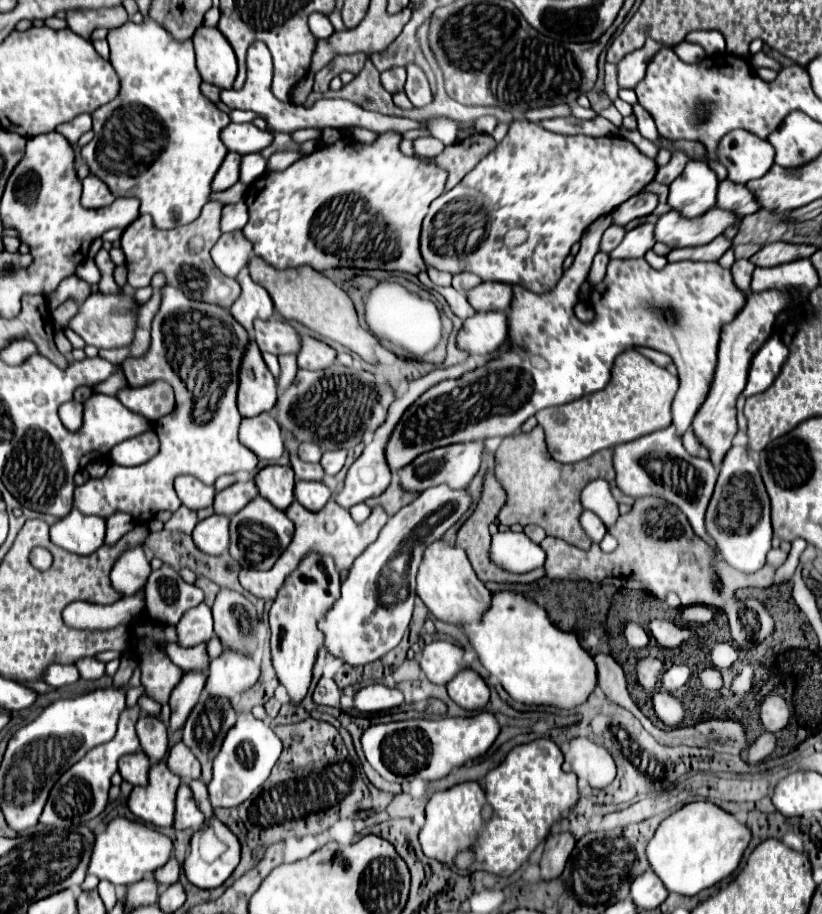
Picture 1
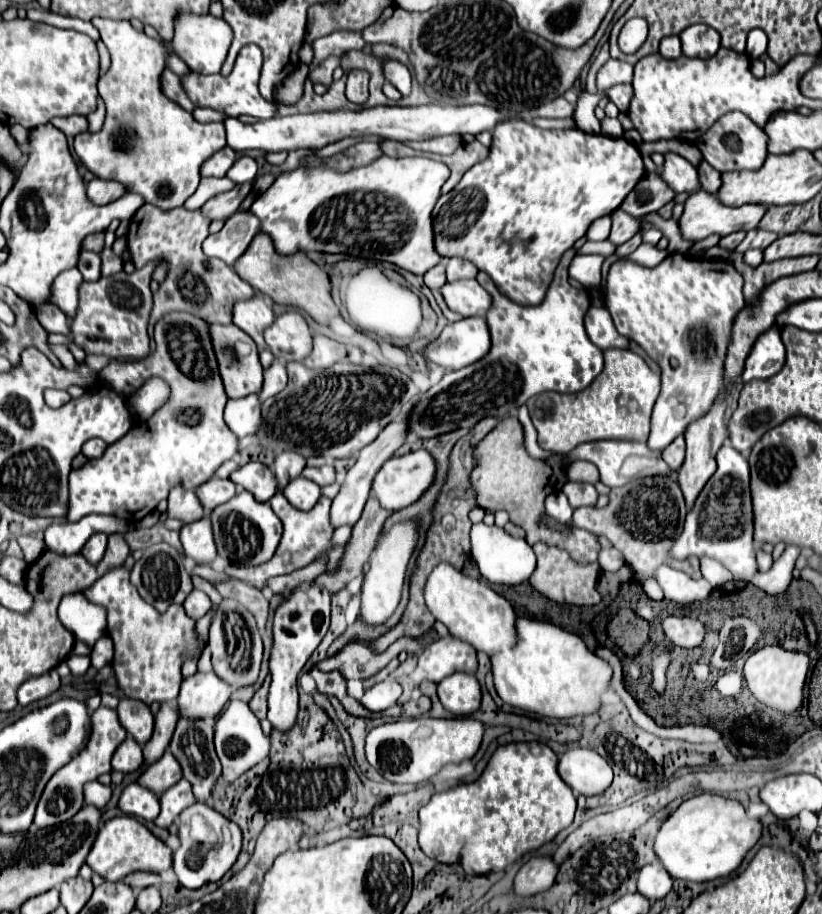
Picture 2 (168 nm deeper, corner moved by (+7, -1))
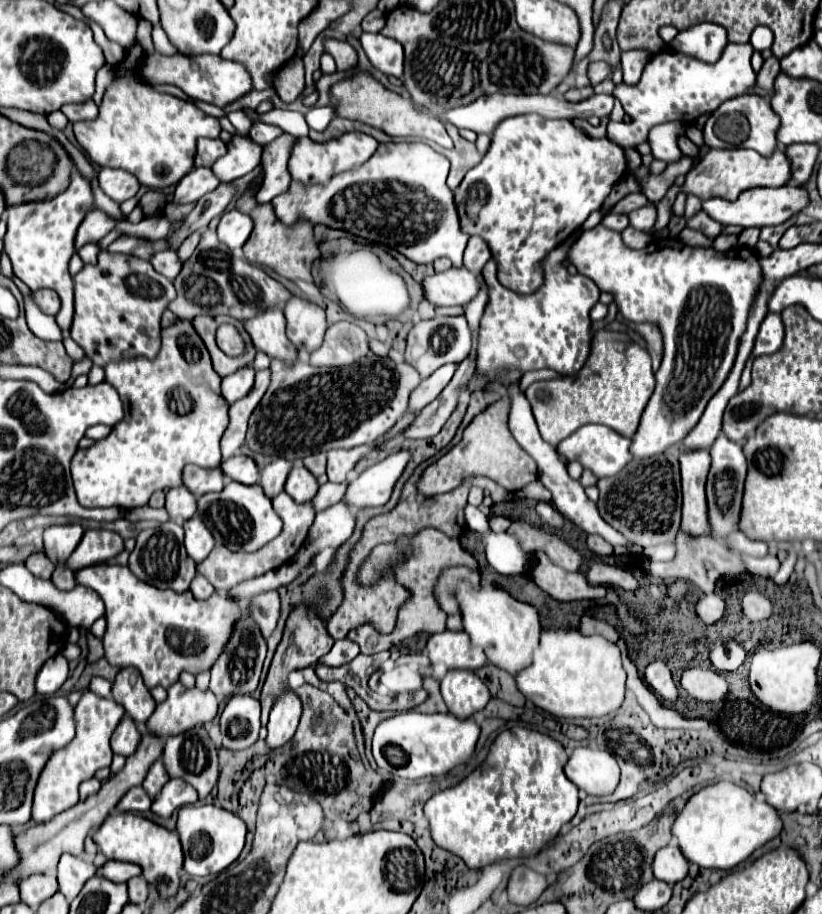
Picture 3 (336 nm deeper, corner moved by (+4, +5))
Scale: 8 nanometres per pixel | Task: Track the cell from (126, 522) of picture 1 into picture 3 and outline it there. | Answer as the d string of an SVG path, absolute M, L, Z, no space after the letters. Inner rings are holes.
M90 529L84 533L80 545L68 559L68 567L72 571L104 563L116 557L124 549L124 541L118 533L106 529Z

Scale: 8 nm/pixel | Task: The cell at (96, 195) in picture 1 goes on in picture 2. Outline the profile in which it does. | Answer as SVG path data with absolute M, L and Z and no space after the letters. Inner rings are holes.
M95 177L91 183L87 183L87 195L97 205L111 203L111 201L123 197L125 193L127 193L127 189L119 181L105 181L105 179Z

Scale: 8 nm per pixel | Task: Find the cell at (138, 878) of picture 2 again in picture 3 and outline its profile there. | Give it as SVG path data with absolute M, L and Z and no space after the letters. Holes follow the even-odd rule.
M108 861L102 869L100 869L102 877L114 881L114 883L126 883L132 877L142 875L140 867L134 863L122 863L122 861Z

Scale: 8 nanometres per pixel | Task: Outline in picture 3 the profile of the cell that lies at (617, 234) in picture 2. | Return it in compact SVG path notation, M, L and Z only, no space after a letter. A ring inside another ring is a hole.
M656 205L634 209L628 213L628 219L630 219L630 227L638 231L650 231L656 221Z

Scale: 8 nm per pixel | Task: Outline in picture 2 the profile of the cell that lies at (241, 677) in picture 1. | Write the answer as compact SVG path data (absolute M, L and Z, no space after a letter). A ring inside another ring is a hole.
M213 671L195 673L193 677L181 681L181 689L177 695L177 711L189 721L217 717L233 691L235 689L215 677Z

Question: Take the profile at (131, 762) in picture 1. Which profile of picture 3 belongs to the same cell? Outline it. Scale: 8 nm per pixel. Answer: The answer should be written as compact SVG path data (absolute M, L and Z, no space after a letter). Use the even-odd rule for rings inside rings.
M124 717L120 721L120 725L116 727L114 735L112 735L112 751L114 751L114 755L130 757L136 751L140 739L142 739L142 735L140 735L136 723L132 723L132 719Z

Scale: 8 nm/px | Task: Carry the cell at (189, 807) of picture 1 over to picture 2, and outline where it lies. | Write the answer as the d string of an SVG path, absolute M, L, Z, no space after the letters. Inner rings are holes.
M181 779L179 783L175 783L169 791L165 791L159 797L159 803L161 803L161 813L157 815L155 825L169 827L179 817L179 813L183 809L187 809L195 803L195 797L191 793L191 785L185 779Z

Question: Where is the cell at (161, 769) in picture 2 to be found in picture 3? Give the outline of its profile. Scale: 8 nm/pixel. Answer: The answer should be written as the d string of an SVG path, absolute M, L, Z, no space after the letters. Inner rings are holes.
M158 759L158 761L150 767L150 771L148 771L148 775L146 775L142 787L144 787L146 793L154 799L154 797L158 795L158 791L164 787L164 783L166 783L168 779L170 779L170 775L168 775L168 771L166 771L162 759Z

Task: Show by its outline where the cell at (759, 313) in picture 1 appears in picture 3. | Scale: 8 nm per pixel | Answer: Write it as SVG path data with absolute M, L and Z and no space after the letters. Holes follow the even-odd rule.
M710 449L702 451L682 451L680 453L682 471L682 531L690 535L708 533L706 515L706 475L710 471Z

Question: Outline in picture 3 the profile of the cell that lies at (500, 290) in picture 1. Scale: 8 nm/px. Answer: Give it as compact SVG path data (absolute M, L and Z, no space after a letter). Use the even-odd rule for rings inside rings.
M458 267L424 279L424 293L434 305L468 305L480 293L480 287L478 275Z

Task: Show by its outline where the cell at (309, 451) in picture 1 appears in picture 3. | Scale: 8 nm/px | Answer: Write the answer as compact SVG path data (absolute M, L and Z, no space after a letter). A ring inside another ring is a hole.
M274 459L266 469L262 469L260 485L268 497L278 495L288 479L288 473L296 465L296 459Z

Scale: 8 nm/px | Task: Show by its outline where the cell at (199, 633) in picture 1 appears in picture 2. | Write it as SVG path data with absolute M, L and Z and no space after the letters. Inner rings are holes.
M193 589L193 591L189 593L189 597L185 599L185 603L183 603L185 611L187 611L189 617L193 617L193 619L201 619L211 605L213 605L211 599L209 599L203 591L197 591L197 589Z

